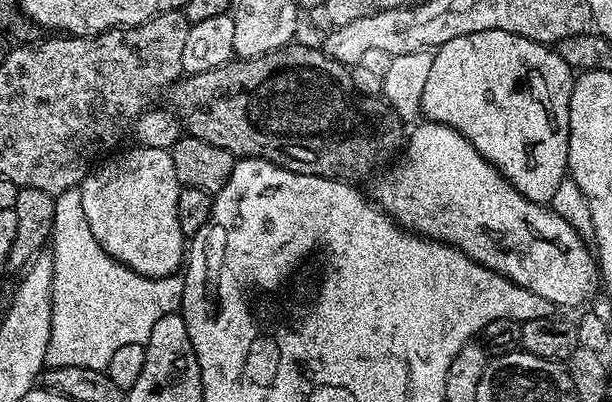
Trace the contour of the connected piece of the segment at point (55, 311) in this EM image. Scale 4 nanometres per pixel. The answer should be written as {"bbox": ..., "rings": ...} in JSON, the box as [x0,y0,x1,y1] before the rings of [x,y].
{"bbox":[44,188,184,370],"rings":[[[79,188],[62,191],[55,194],[55,198],[54,223],[50,238],[54,267],[52,322],[50,343],[44,359],[51,367],[90,367],[107,370],[110,359],[118,347],[127,344],[144,345],[150,339],[150,331],[154,331],[154,323],[158,323],[162,315],[177,312],[184,294],[184,279],[180,275],[143,277],[142,274],[118,263],[101,247],[98,239],[94,239],[90,223],[86,223],[86,215],[82,211]]]}

